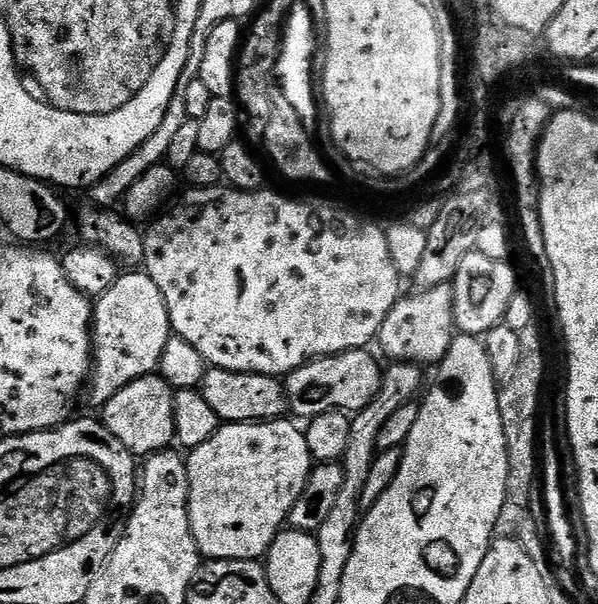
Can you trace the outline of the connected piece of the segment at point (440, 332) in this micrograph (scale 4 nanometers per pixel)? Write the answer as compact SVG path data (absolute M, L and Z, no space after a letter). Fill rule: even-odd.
M441 284L415 293L415 296L403 295L395 302L388 318L384 318L384 326L376 337L377 343L382 343L382 352L391 356L391 361L419 366L441 365L456 335L453 287Z

